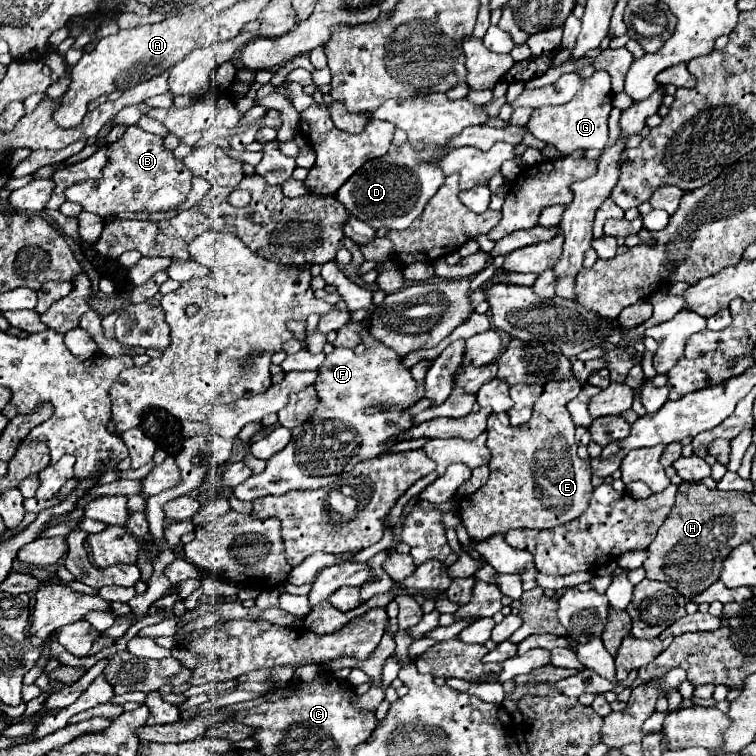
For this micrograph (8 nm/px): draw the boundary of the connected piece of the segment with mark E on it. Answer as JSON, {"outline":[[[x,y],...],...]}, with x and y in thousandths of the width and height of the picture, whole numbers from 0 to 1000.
{"outline":[[[757,496],[751,504],[728,504],[706,533],[704,554],[688,565],[677,565],[672,546],[651,546],[646,552],[646,594],[651,607],[648,634],[619,657],[616,684],[611,687],[619,708],[627,716],[640,716],[653,705],[672,705],[675,700],[728,700],[746,694],[778,671],[783,657],[780,607],[762,602],[759,557],[749,533],[767,520],[767,507]]]}

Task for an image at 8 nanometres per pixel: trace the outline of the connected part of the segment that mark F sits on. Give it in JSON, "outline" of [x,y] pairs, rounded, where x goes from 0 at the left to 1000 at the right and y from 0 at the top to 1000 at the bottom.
{"outline":[[[489,417],[481,425],[484,433],[476,448],[484,464],[468,470],[466,462],[442,462],[431,470],[423,499],[415,507],[426,533],[402,562],[386,567],[386,581],[378,594],[360,602],[347,626],[331,628],[307,647],[312,660],[339,663],[386,647],[423,647],[437,642],[471,612],[508,599],[524,586],[524,573],[545,565],[545,552],[532,544],[561,525],[561,507],[550,507],[526,470],[491,444]]]}

